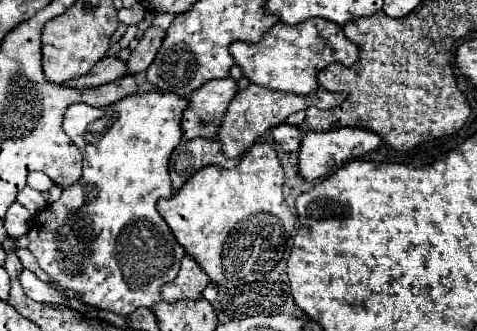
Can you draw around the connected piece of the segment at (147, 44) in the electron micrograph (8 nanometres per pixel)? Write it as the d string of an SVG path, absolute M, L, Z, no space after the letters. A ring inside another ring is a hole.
M148 28L126 62L126 68L128 68L126 74L144 72L154 62L154 56L156 56L164 36L166 36L166 32L162 28Z

